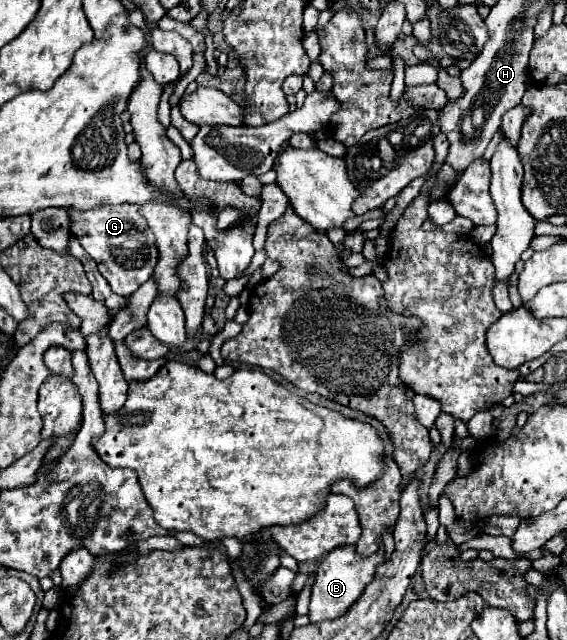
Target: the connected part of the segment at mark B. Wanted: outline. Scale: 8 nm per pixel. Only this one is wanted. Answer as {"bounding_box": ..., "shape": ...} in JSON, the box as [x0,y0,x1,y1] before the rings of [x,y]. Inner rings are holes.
{"bounding_box":[310,545,386,623],"shape":[[[342,545],[338,549],[332,549],[320,563],[316,571],[316,583],[312,587],[312,601],[310,601],[310,623],[318,623],[322,619],[338,619],[342,617],[348,607],[364,593],[366,585],[374,579],[376,567],[386,561],[384,547],[380,547],[378,553],[370,557],[358,557],[356,545]]]}

